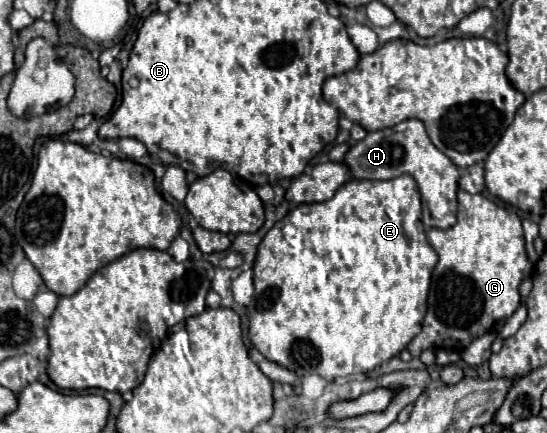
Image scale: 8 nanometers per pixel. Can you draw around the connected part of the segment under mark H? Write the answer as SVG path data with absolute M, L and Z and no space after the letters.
M406 119L396 127L368 133L362 141L350 147L350 151L344 157L344 163L348 165L348 169L356 179L392 179L394 175L402 175L402 173L412 175L422 195L424 227L448 229L456 223L456 205L458 205L456 191L458 191L460 171L442 151L438 151L432 145L422 121Z

